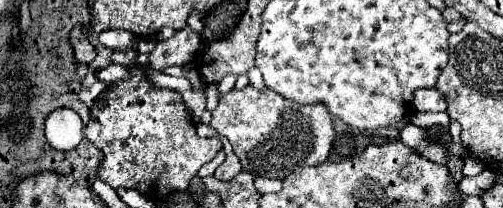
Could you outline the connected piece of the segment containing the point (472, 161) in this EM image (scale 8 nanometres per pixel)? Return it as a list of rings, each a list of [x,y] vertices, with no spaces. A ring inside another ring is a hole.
[[[467,157],[467,159],[465,159],[465,167],[463,167],[463,175],[465,175],[465,177],[475,177],[475,175],[479,175],[483,169],[485,169],[485,163],[483,163],[483,161],[479,161],[479,159],[475,159],[475,157]]]

